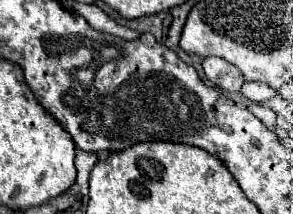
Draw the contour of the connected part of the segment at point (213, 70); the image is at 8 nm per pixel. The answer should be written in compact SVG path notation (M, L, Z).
M205 58L203 60L203 72L211 84L219 86L225 92L239 94L241 86L245 84L241 70L223 58Z

